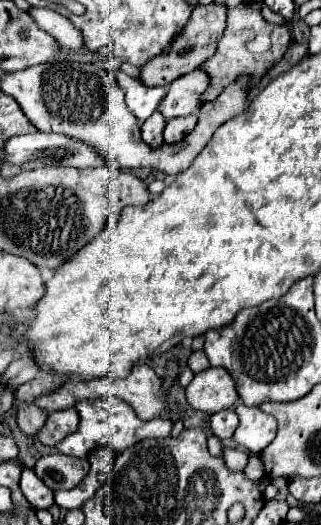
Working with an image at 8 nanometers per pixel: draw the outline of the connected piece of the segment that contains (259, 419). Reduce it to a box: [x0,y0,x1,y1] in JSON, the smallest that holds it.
[233,404,277,454]

